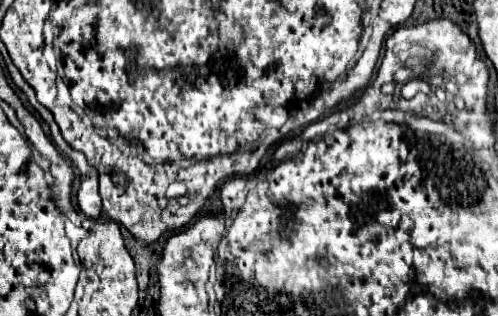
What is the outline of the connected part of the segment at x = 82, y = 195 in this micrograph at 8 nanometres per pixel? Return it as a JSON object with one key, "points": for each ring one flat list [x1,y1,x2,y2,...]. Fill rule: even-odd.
{"points":[[42,110,40,112,42,118,48,122,50,126,50,134,52,134,52,140,56,144,56,148,66,154,72,164,78,168,78,174,80,174,80,186,78,186,78,192,76,192,76,200,78,200,78,208,88,216,88,218,98,218,100,216,100,208,102,208,102,202,100,202,100,194,98,194,98,172,88,166,86,162,86,156,72,150,66,140,62,138,60,134,60,128,58,124,54,122,54,116,48,112,48,110]]}

